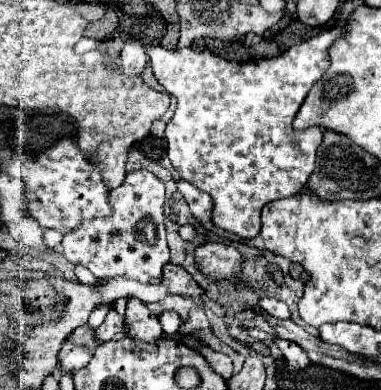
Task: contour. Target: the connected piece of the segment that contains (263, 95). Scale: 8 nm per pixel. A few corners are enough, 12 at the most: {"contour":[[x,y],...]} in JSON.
{"contour":[[351,18],[275,59],[145,45],[167,157],[251,239],[303,191],[293,119]]}

